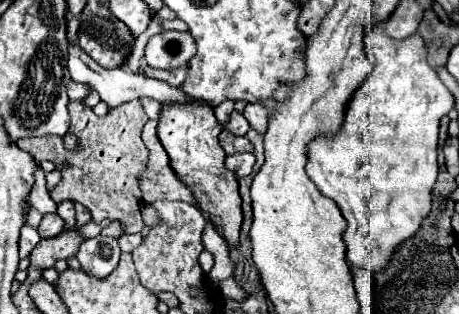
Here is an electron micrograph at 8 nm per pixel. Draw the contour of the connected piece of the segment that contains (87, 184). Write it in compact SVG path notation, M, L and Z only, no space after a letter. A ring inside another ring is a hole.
M74 100L68 104L68 112L70 112L70 134L74 134L78 138L78 146L76 150L66 150L64 146L64 138L62 136L38 136L38 138L24 138L18 140L20 148L32 152L38 160L50 160L56 166L62 166L62 180L60 184L50 192L54 202L60 200L74 200L84 204L90 214L92 220L96 224L100 224L102 220L118 220L126 226L126 234L139 233L144 227L142 221L139 204L142 203L142 190L140 190L140 174L146 170L150 152L146 148L146 144L142 142L142 128L148 122L148 116L142 108L142 104L138 100L120 104L116 108L112 108L106 116L96 116L94 110L90 106L86 106L82 100Z

